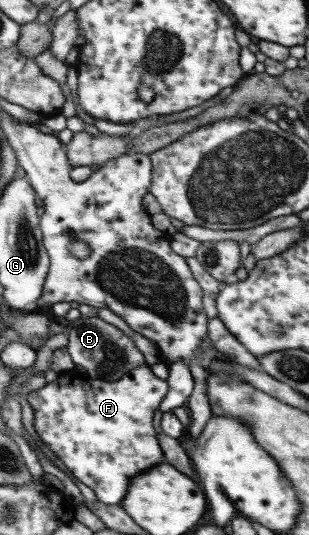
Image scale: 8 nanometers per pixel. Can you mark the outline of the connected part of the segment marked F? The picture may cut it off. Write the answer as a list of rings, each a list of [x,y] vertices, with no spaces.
[[[147,364],[133,368],[114,382],[91,379],[70,369],[42,388],[28,393],[25,401],[32,408],[32,426],[40,442],[62,462],[76,480],[94,492],[98,502],[118,505],[124,498],[132,474],[154,466],[154,462],[162,462],[162,452],[152,429],[152,416],[154,410],[159,408],[166,391],[167,382],[156,378]]]

